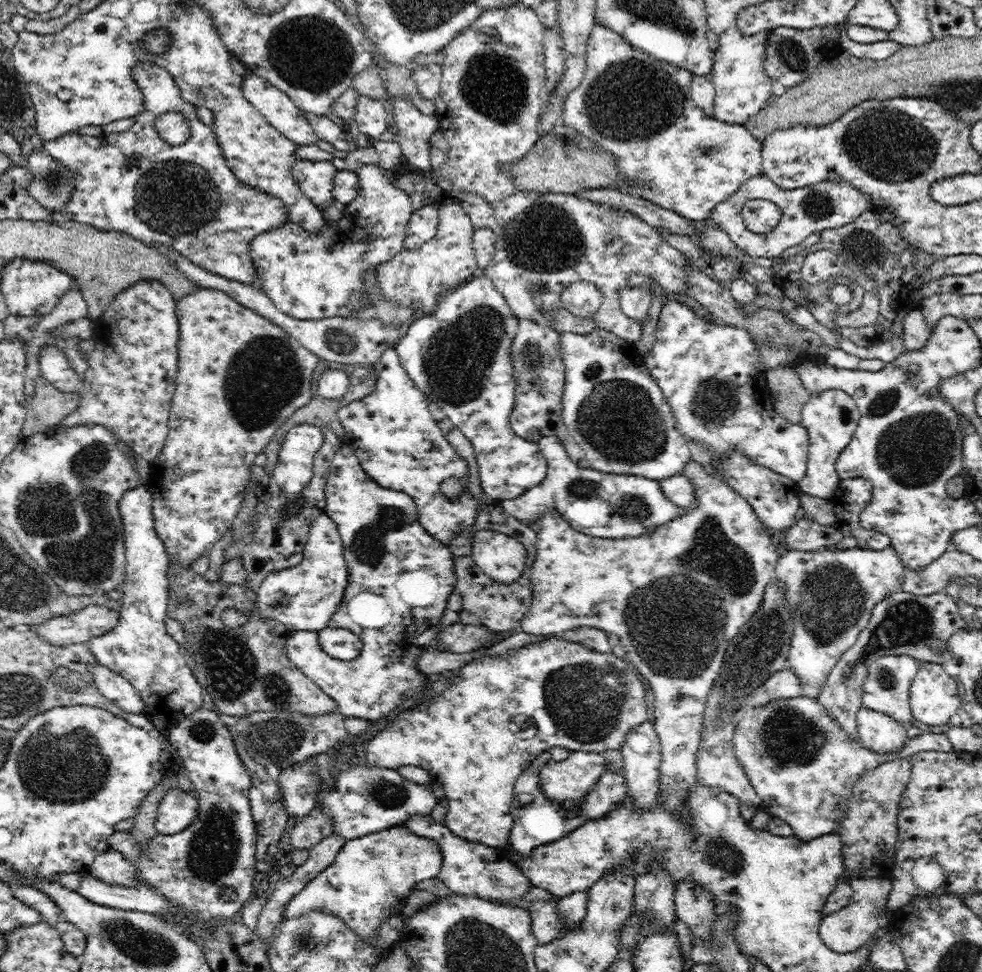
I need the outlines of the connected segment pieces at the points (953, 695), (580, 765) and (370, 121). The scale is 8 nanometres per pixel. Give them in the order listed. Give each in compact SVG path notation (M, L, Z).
M922 663L909 692L913 718L929 726L941 726L962 708L958 684L944 666Z
M571 751L560 762L550 759L540 769L541 787L548 799L562 803L564 807L578 809L579 805L585 800L587 793L598 784L600 776L604 774L606 768L603 753Z
M359 95L353 119L357 123L358 132L368 135L372 142L376 142L388 128L384 104L369 96Z

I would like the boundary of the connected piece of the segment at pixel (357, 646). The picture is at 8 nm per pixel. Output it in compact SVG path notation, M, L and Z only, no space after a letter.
M326 625L314 632L319 639L322 652L338 660L354 660L362 650L362 641L358 635L345 628L332 628Z

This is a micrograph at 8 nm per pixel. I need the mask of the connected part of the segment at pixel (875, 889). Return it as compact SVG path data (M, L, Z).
M862 877L851 879L849 883L853 889L850 904L838 912L824 916L820 926L820 935L824 945L833 952L842 954L856 952L858 948L864 946L878 928L887 926L891 912L887 909L888 897L892 890L890 879Z

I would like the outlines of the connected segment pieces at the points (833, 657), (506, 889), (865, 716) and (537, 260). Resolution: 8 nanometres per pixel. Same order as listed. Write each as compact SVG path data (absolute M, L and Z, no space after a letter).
M892 545L884 550L860 546L813 551L790 549L779 556L774 581L784 585L794 629L786 662L802 682L802 696L818 698L832 668L868 626L874 607L890 593L900 590L904 569Z
M416 815L404 825L416 836L435 840L439 844L443 860L438 877L452 890L453 894L477 896L482 900L490 900L496 904L516 906L514 902L524 899L524 894L532 888L530 879L524 876L520 867L516 867L516 863L503 857L500 854L500 849L487 847L482 843L470 842L456 836L445 824L432 818L432 815Z
M860 708L857 732L864 747L876 753L895 753L907 743L907 729L884 712Z
M515 191L504 201L493 206L497 227L495 233L496 252L494 259L485 268L484 274L492 281L496 290L503 294L512 313L518 320L534 320L552 326L551 312L561 304L562 291L574 281L594 283L603 294L603 303L593 317L599 329L612 332L617 338L630 341L632 345L641 338L641 325L626 316L620 308L618 296L631 274L652 277L660 291L684 293L687 287L687 270L690 260L672 246L656 228L649 226L636 214L624 208L600 206L565 193L538 193Z

